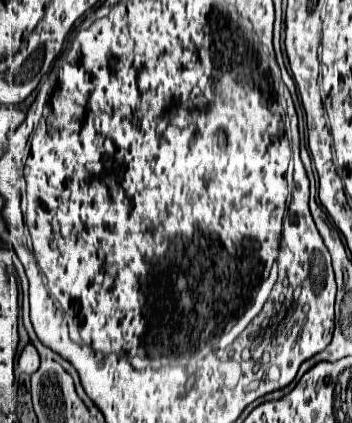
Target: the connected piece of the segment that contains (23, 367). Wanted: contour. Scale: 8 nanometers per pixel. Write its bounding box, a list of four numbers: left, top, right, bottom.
[17,343,39,375]

